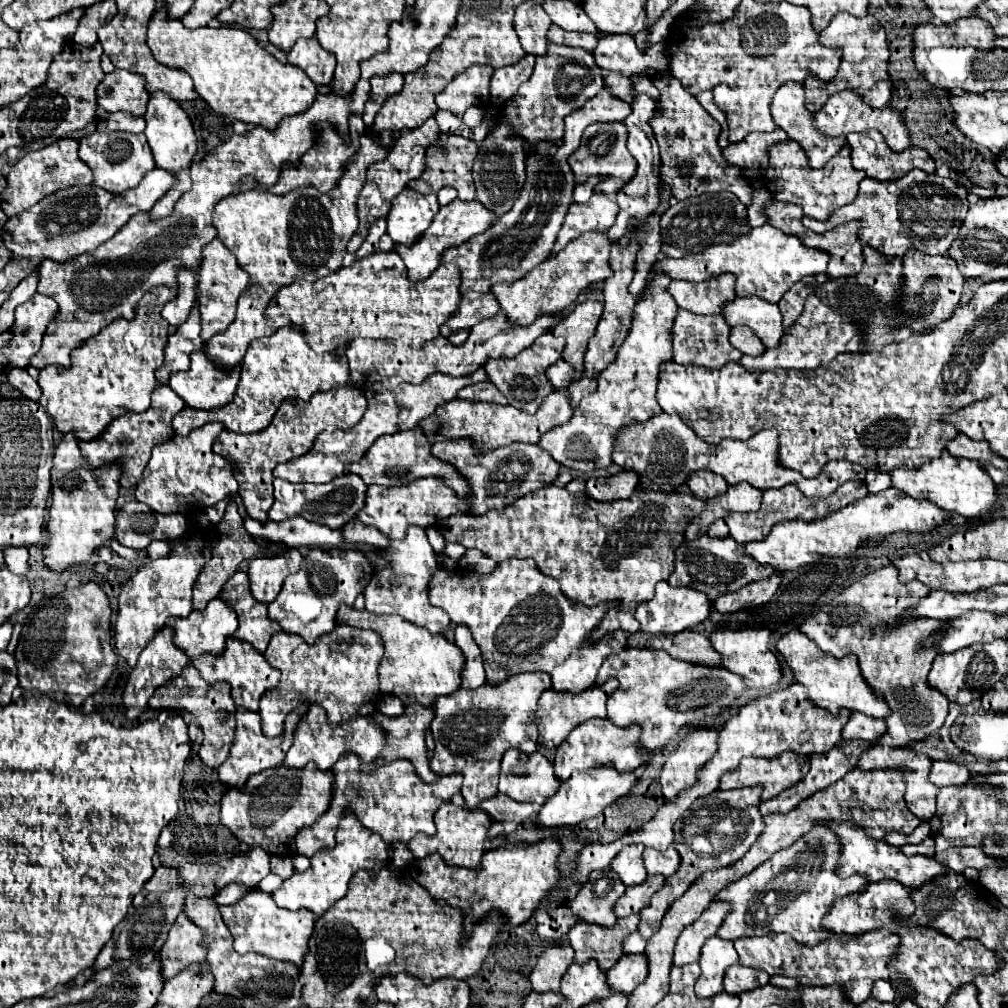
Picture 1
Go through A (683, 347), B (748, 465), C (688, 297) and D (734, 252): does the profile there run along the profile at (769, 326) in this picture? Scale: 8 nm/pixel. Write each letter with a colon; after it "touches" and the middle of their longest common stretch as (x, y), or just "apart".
A: touches (725, 321)
B: apart
C: touches (726, 303)
D: touches (757, 296)

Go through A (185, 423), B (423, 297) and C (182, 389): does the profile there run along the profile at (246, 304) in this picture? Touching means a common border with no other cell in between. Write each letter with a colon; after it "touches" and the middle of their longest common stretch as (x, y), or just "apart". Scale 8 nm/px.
A: touches (247, 348)
B: touches (292, 283)
C: touches (217, 366)

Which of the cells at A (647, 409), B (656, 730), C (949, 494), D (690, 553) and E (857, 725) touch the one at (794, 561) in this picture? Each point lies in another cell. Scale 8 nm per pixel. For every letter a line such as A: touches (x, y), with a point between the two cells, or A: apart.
A: apart
B: apart
C: touches (913, 496)
D: touches (756, 561)
E: apart

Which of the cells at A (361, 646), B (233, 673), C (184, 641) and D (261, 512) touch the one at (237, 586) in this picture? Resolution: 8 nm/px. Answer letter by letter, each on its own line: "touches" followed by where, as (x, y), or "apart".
A: touches (269, 640)
B: touches (249, 643)
C: touches (232, 610)
D: apart

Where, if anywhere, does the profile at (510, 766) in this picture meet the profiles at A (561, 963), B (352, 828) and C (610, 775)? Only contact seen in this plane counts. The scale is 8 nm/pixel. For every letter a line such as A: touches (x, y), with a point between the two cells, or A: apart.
A: apart
B: apart
C: touches (551, 796)

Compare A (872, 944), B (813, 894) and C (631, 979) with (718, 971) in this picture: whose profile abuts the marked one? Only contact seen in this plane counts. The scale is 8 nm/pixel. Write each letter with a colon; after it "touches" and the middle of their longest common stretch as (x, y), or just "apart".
A: touches (736, 951)
B: touches (724, 938)
C: apart

